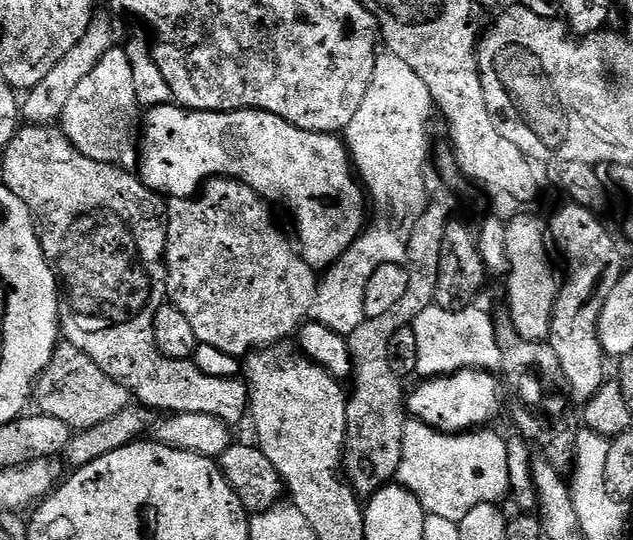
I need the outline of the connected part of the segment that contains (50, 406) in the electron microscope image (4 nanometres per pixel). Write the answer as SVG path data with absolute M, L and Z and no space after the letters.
M63 340L55 348L55 356L51 363L39 373L39 379L35 382L33 402L38 413L48 414L57 420L65 420L72 431L88 430L93 424L101 424L101 420L109 420L109 416L117 416L126 406L132 405L131 393L113 376L101 372L81 348L71 345Z

